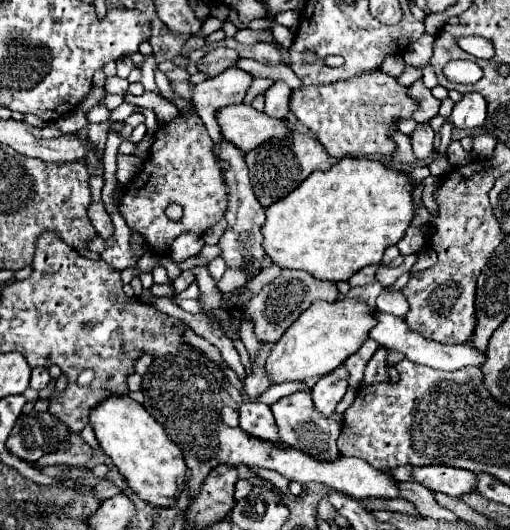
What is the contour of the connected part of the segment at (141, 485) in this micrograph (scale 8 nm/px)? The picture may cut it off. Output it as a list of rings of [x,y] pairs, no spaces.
[[[108,397],[92,411],[90,423],[94,425],[102,451],[112,459],[114,467],[140,499],[158,509],[176,505],[176,499],[184,489],[188,467],[184,465],[180,449],[168,439],[164,427],[154,421],[140,403],[130,397]]]

